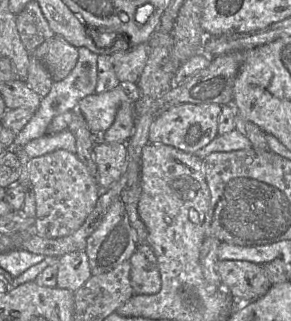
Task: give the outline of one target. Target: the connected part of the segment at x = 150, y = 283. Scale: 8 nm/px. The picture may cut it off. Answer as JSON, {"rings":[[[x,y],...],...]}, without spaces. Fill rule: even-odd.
{"rings":[[[137,246],[130,257],[130,283],[135,295],[153,295],[161,289],[161,276],[157,259],[151,247]]]}

